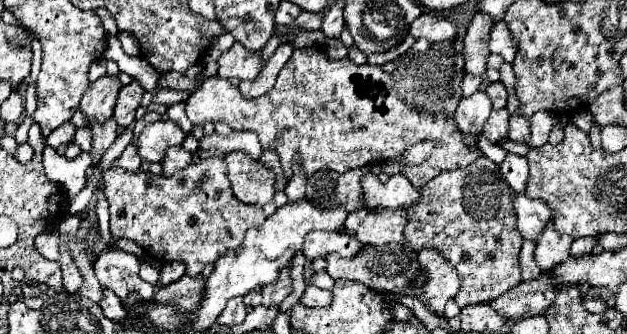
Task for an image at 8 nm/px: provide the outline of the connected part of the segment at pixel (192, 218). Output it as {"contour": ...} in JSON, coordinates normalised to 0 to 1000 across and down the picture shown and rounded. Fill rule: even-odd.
{"contour":[[[356,470],[305,488],[273,530],[177,500],[164,518],[164,578],[174,608],[180,710],[215,722],[254,787],[292,787],[305,829],[321,823],[327,793],[340,793],[346,769],[381,740],[394,686],[423,662],[416,620],[375,596]]]}

